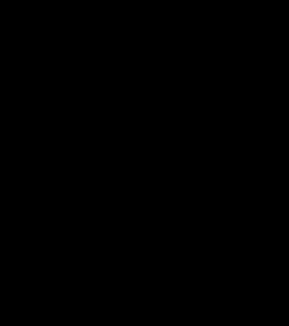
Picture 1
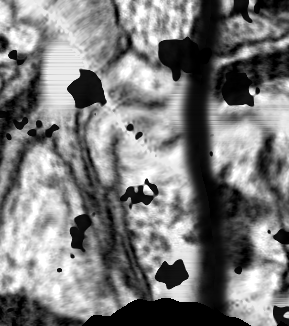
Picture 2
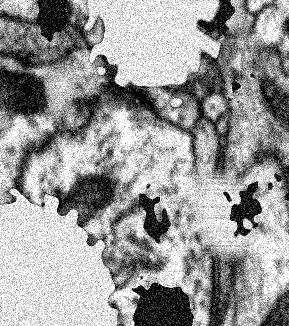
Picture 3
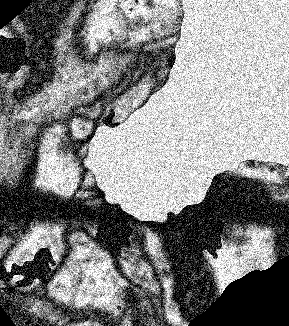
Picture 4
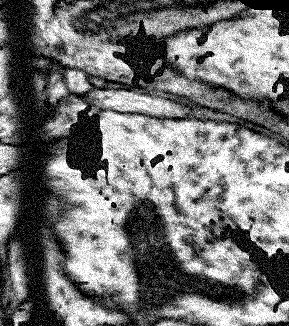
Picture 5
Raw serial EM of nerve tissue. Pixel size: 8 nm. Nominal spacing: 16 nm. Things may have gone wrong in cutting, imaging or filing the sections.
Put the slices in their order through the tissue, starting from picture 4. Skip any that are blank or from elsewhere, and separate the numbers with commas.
4, 2, 3, 5

